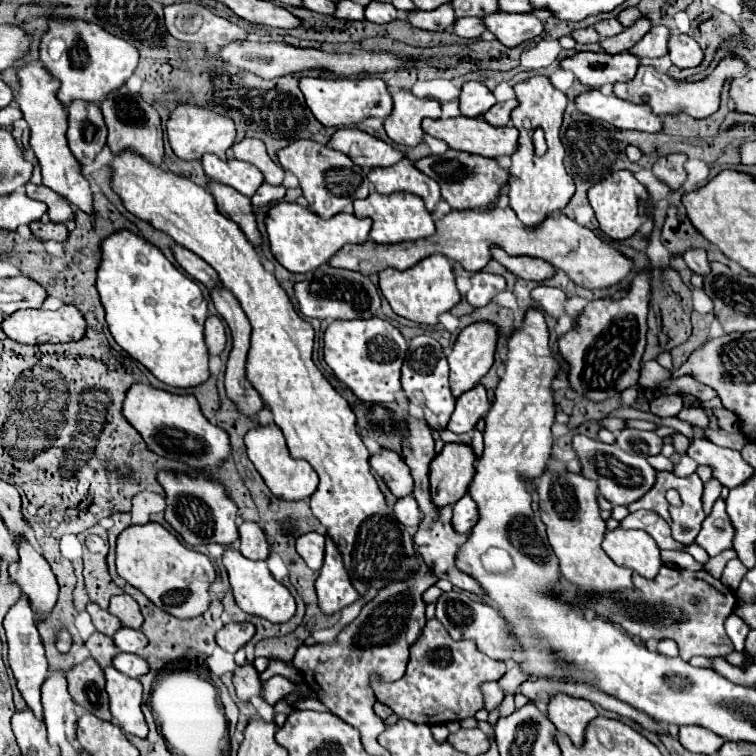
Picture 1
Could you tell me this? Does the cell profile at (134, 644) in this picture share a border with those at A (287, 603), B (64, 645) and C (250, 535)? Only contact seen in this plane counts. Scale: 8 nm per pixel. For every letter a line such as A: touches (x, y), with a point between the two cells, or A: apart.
A: apart
B: apart
C: apart

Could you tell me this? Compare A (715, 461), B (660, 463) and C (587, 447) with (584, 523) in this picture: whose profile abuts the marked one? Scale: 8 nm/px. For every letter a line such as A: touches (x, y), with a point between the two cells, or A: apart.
A: apart
B: apart
C: touches (592, 480)

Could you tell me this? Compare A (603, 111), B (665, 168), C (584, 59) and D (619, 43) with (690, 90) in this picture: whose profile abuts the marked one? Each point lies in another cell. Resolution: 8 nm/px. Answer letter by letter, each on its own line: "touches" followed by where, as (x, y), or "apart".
A: touches (638, 103)
B: apart
C: touches (630, 79)
D: apart

